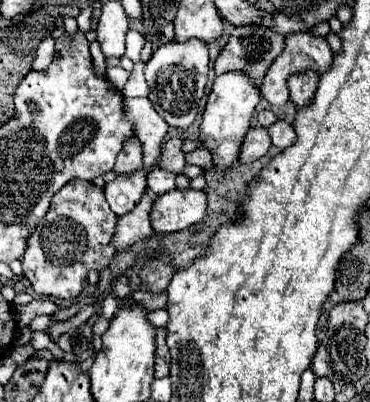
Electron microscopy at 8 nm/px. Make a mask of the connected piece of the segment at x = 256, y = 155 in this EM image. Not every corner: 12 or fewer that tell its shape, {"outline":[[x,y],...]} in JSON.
{"outline":[[264,127],[248,129],[238,163],[252,163],[270,149]]}

